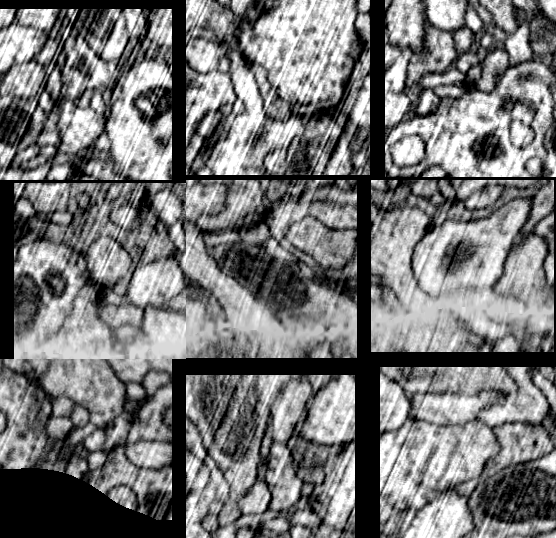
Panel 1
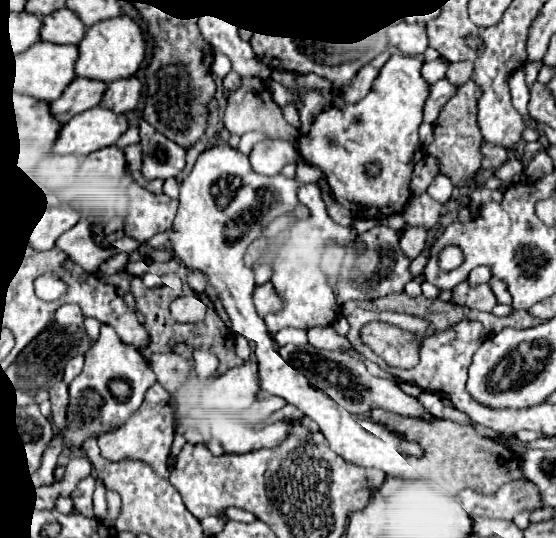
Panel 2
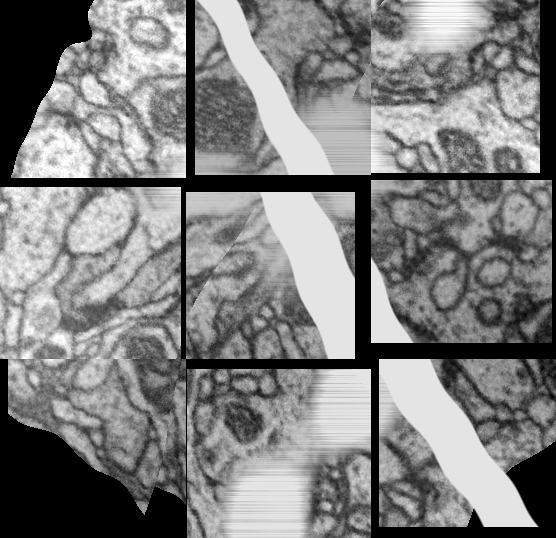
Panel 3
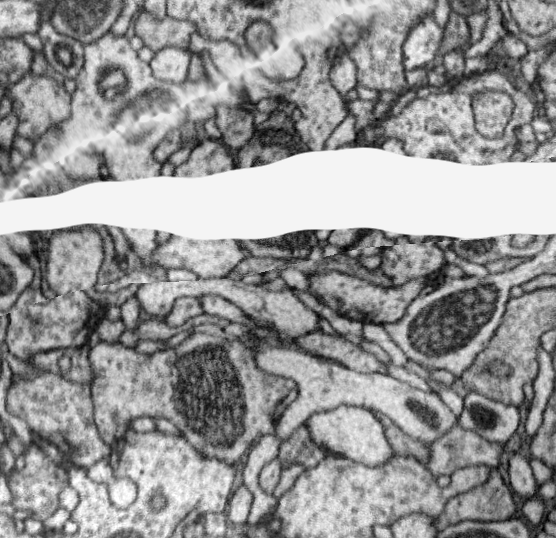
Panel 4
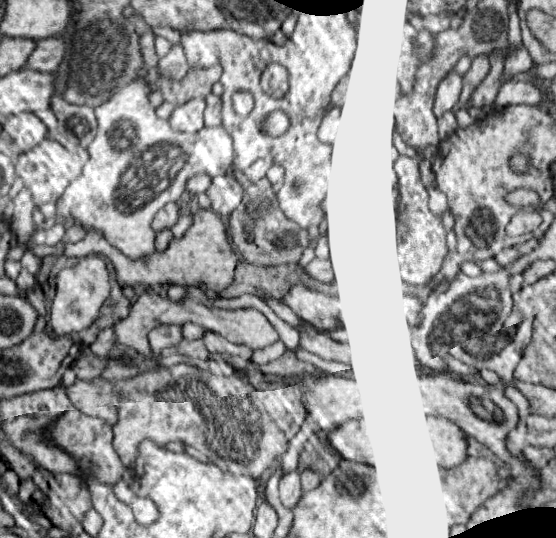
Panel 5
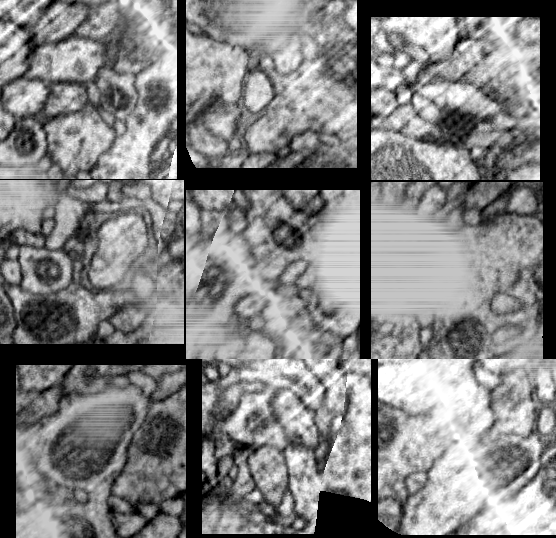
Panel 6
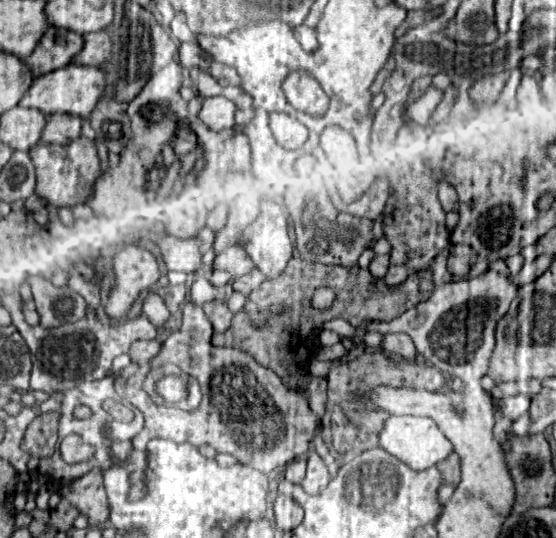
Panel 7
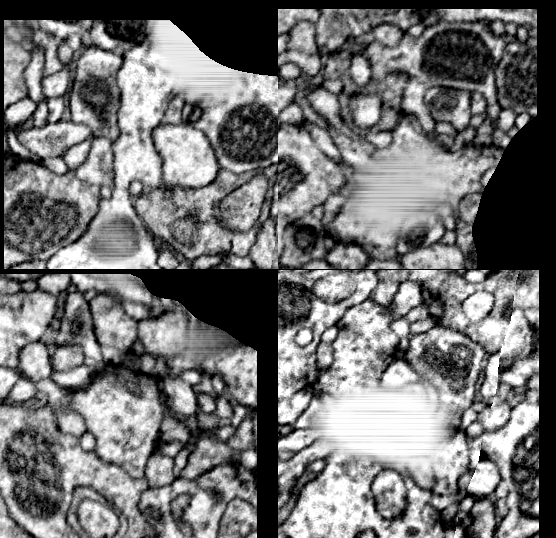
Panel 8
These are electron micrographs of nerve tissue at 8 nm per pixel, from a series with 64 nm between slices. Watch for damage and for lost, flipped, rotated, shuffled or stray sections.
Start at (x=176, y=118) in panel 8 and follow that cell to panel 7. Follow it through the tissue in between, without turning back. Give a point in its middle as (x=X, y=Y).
(x=452, y=468)

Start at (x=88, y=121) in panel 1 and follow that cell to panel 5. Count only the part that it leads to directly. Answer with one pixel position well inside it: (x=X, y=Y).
(x=46, y=171)

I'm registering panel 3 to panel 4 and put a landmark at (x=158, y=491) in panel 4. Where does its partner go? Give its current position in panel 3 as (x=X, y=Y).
(x=155, y=32)

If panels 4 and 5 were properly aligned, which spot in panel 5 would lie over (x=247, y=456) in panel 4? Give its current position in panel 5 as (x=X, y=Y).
(x=266, y=478)

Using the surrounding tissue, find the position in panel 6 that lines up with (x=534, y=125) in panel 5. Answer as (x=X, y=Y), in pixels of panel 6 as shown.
(x=525, y=233)

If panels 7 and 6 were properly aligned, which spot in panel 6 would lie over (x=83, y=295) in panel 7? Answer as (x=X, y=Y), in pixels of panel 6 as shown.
(x=69, y=258)

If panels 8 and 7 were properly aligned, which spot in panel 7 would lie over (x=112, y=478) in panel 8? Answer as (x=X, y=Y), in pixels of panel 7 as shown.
(x=173, y=430)

